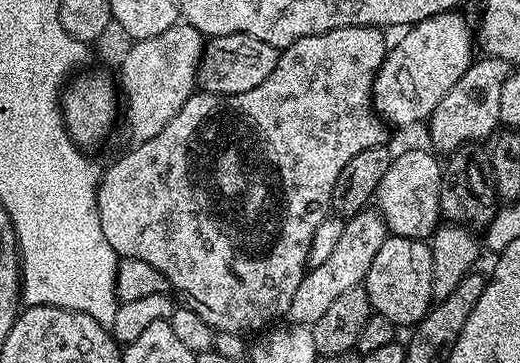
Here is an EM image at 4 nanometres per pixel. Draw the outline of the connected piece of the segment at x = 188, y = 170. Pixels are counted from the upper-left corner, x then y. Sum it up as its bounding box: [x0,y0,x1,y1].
[98,26,388,334]

